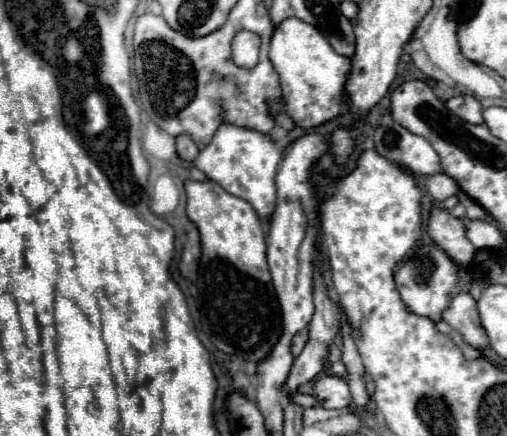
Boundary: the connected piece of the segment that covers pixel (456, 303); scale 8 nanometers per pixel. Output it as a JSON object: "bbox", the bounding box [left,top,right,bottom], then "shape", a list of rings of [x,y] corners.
{"bbox":[443,291,489,349],"shape":[[[461,291],[455,297],[451,297],[451,303],[443,313],[443,321],[447,321],[453,329],[457,329],[467,345],[475,349],[489,347],[487,335],[479,323],[475,299],[469,291]]]}

